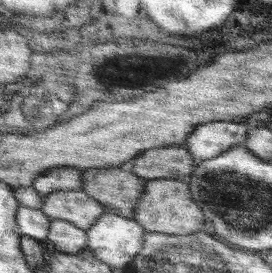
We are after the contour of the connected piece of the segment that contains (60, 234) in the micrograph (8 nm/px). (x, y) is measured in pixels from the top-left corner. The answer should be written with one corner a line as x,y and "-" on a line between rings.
52,219
47,239
61,253
77,253
87,247
87,231
66,220

